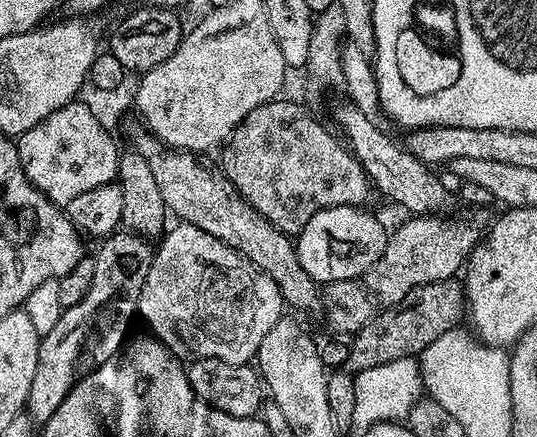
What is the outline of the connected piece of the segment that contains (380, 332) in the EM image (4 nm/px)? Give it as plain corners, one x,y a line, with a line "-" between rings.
451,278
417,287
406,294
400,303
379,311
353,335
352,346
349,345
342,361
343,371
355,376
372,366
383,365
398,358
421,355
436,338
459,327
465,314
465,289
457,279

